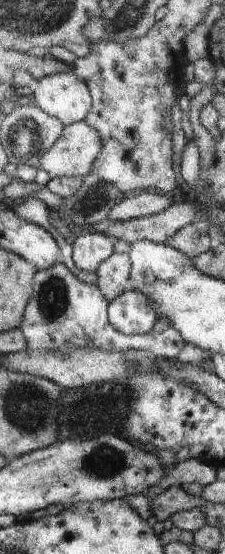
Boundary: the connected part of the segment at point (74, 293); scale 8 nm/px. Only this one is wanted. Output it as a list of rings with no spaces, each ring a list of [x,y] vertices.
[[[62,262],[55,263],[45,270],[36,270],[32,280],[32,293],[26,302],[23,314],[17,327],[25,337],[26,345],[31,350],[62,350],[72,348],[96,348],[105,352],[125,352],[126,350],[146,350],[157,358],[174,360],[178,357],[183,341],[177,330],[166,328],[159,335],[132,334],[125,336],[115,330],[107,320],[107,301],[103,299],[95,284],[79,281]]]

